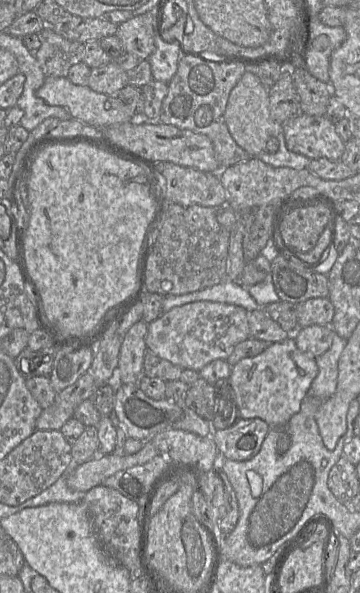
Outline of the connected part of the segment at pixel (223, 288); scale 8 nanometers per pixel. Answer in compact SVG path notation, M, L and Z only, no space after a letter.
M224 281L204 290L180 296L163 296L162 313L174 307L201 301L231 304L242 307L249 313L260 308L247 289L238 281Z

